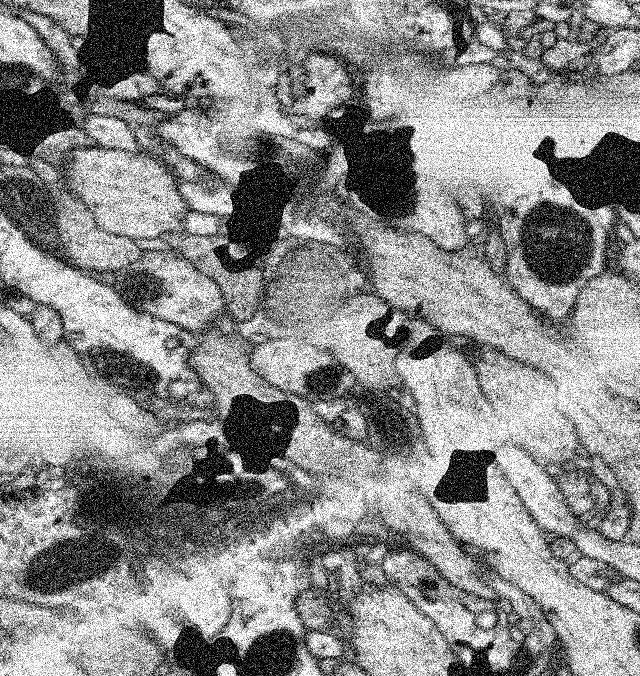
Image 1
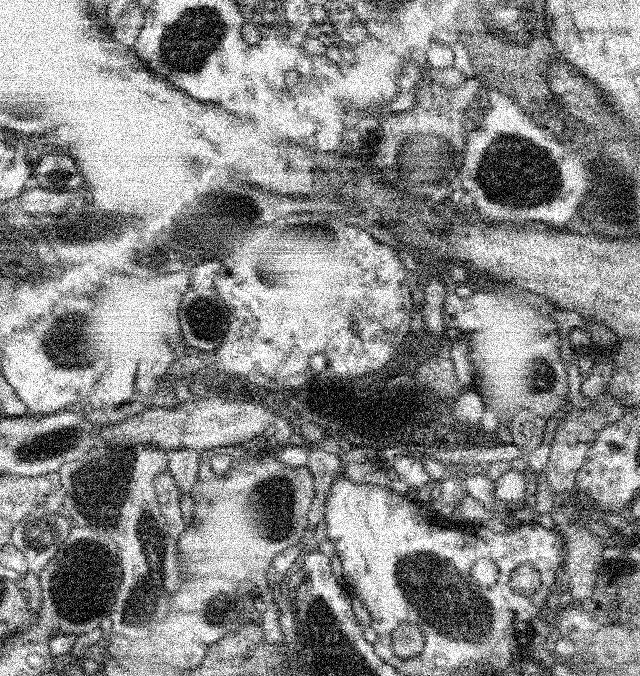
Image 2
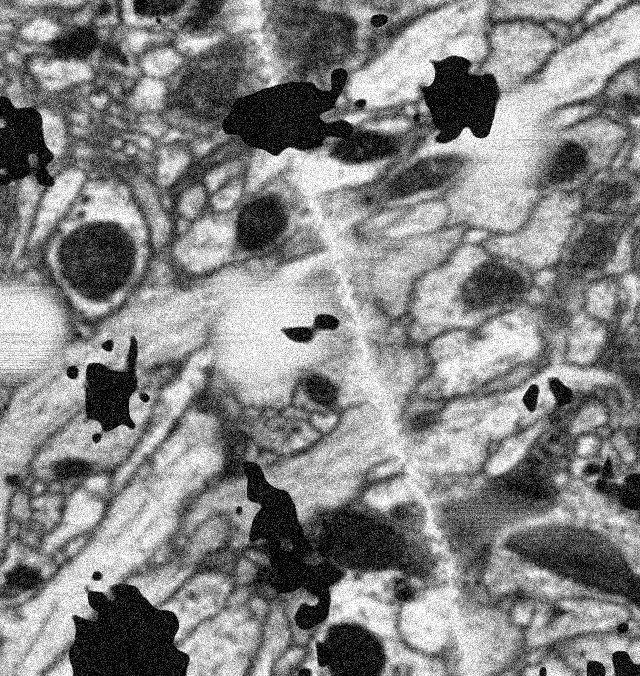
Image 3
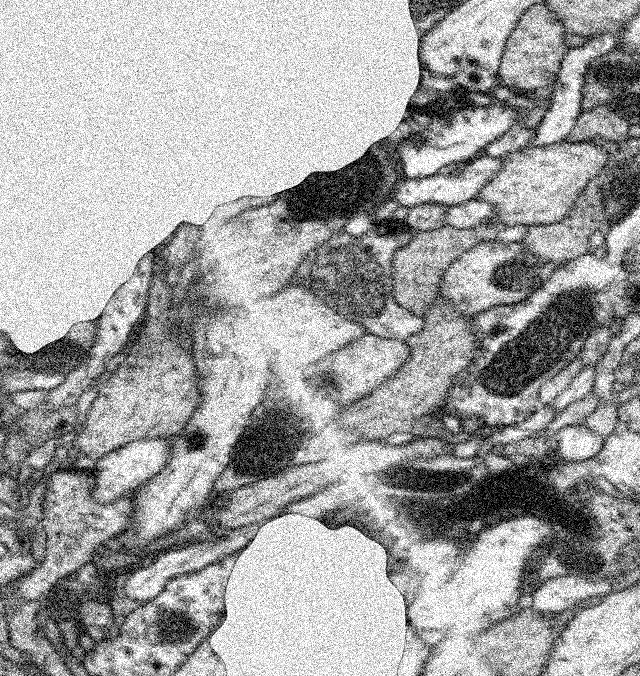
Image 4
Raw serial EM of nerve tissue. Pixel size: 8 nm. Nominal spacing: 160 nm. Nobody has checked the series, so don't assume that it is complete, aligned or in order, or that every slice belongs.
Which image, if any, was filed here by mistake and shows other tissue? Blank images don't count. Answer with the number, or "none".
2

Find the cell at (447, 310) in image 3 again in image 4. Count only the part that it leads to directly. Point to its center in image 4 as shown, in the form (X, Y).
(492, 275)

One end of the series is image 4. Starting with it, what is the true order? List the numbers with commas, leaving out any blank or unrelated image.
4, 1, 3

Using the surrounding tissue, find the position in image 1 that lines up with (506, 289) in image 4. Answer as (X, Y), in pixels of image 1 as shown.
(137, 295)

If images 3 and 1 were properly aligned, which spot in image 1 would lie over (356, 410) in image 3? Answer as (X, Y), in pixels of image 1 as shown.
(300, 392)

